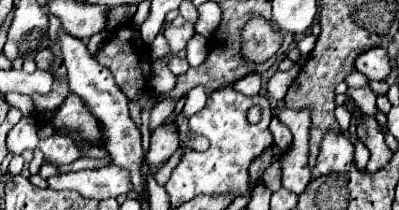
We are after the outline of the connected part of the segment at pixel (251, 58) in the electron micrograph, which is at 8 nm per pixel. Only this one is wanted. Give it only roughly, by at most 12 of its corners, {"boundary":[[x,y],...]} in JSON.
{"boundary":[[263,16],[241,32],[245,62],[267,62],[283,44],[281,32]]}

